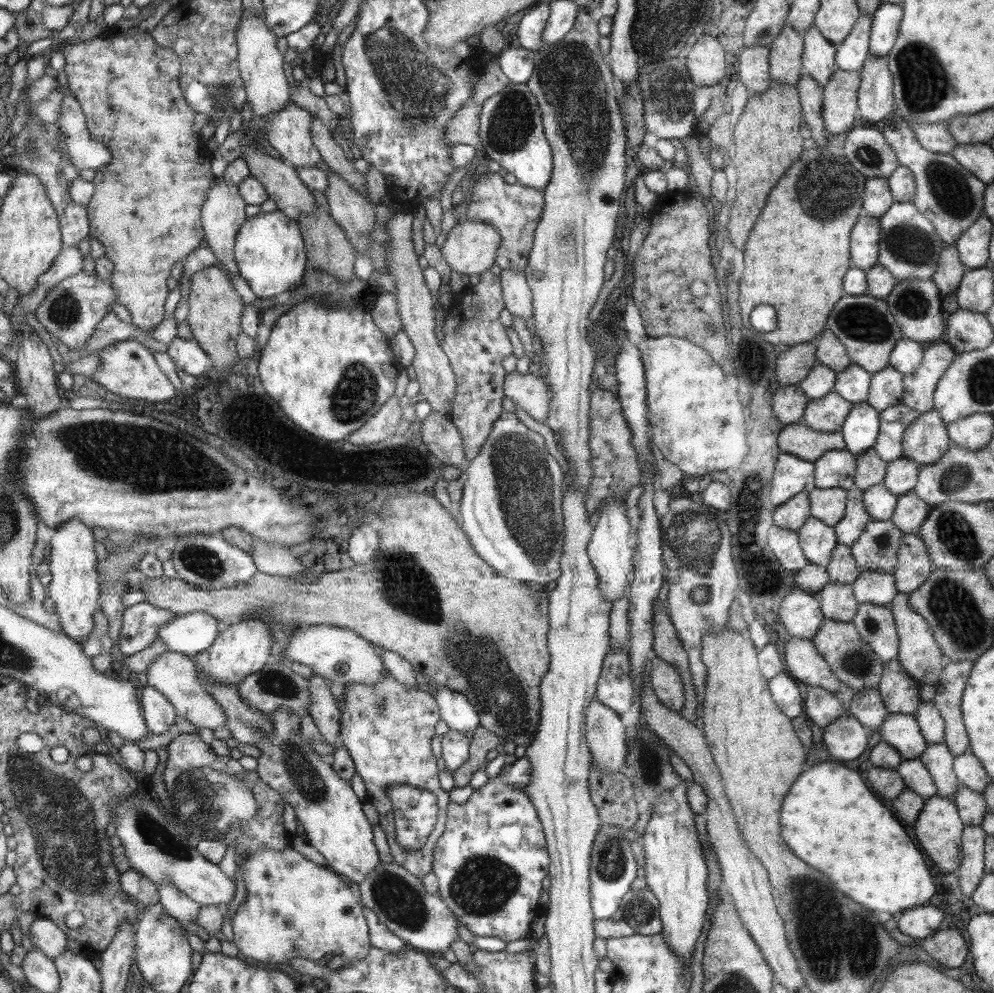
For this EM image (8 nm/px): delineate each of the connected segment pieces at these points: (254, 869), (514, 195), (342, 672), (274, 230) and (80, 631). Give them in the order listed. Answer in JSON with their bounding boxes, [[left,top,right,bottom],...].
[[231,847,372,965],[466,173,546,271],[285,624,387,685],[235,210,306,300],[48,517,103,644]]

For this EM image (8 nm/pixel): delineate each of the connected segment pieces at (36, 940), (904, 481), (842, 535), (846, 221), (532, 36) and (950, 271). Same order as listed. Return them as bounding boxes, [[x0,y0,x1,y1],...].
[[31,918,70,960],[882,458,920,497],[835,486,871,546],[740,148,867,348],[515,3,551,52],[931,244,968,297]]

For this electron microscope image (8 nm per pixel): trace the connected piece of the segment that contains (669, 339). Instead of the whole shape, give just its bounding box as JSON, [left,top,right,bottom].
[634,335,748,478]

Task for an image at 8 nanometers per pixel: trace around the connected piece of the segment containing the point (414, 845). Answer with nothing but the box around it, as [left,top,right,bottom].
[385,784,439,852]

